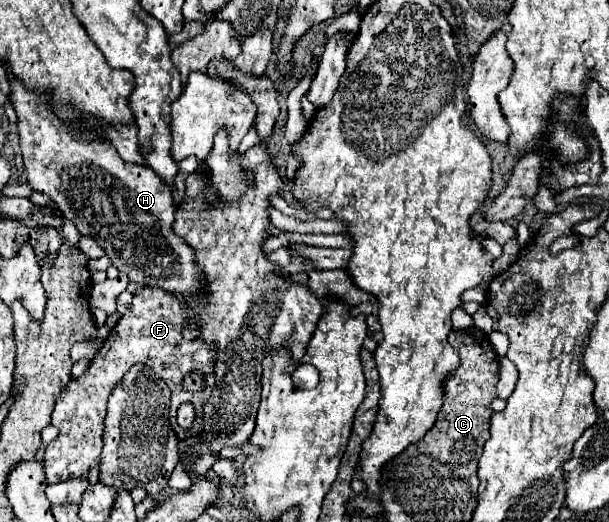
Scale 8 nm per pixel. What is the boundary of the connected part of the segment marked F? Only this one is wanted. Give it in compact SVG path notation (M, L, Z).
M144 288L134 294L132 310L128 310L112 328L88 370L80 378L70 380L64 394L60 394L56 400L52 424L58 428L58 438L46 446L44 454L48 484L58 484L70 478L84 478L88 476L90 468L100 462L108 398L114 386L124 380L124 374L132 366L144 364L154 374L158 374L170 390L182 390L180 382L190 370L200 370L206 376L208 388L214 386L214 364L218 356L214 346L204 338L188 340L182 336L192 320L194 318L190 316L188 306L176 294L154 288Z

